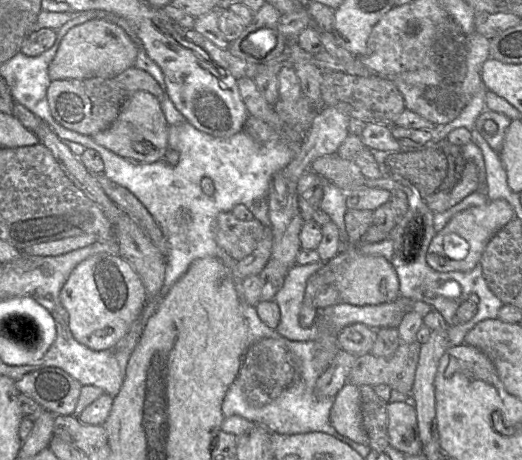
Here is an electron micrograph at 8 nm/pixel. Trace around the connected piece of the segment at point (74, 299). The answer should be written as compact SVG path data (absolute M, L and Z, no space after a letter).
M98 254L79 263L60 291L74 339L94 351L113 350L141 315L147 295L141 278L124 258Z

